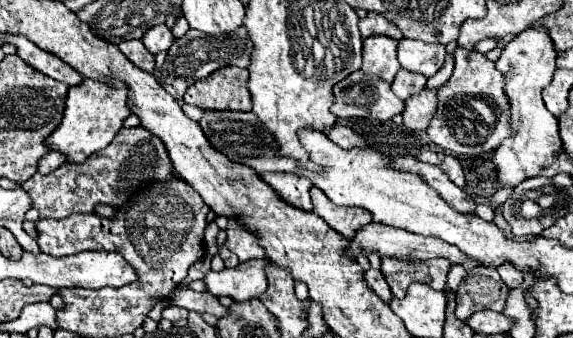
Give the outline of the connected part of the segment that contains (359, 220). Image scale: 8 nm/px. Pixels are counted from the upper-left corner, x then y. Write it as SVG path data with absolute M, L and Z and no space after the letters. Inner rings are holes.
M312 187L310 195L312 195L314 213L318 213L334 231L338 231L346 239L354 237L354 231L358 231L360 227L364 227L372 221L370 211L366 211L362 207L334 205L322 191L318 191L318 187Z

